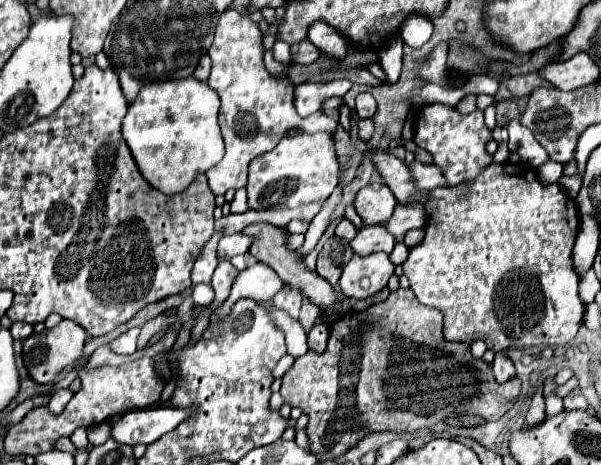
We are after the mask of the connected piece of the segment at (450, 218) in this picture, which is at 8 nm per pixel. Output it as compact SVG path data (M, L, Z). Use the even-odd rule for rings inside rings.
M489 164L479 178L475 178L469 184L459 184L455 188L435 188L429 192L429 220L425 226L425 238L421 244L409 248L409 258L403 262L403 272L411 282L411 290L419 298L419 302L427 306L435 306L443 312L445 316L445 326L443 326L443 336L451 342L473 342L483 338L487 342L487 348L493 352L497 350L509 350L509 348L525 348L525 346L559 346L567 344L575 338L577 328L581 326L583 312L585 312L585 302L581 300L577 292L579 276L575 274L573 262L571 262L571 250L573 242L579 230L579 212L577 204L569 200L569 196L561 190L559 184L541 184L537 178L537 172L529 166L523 164Z

